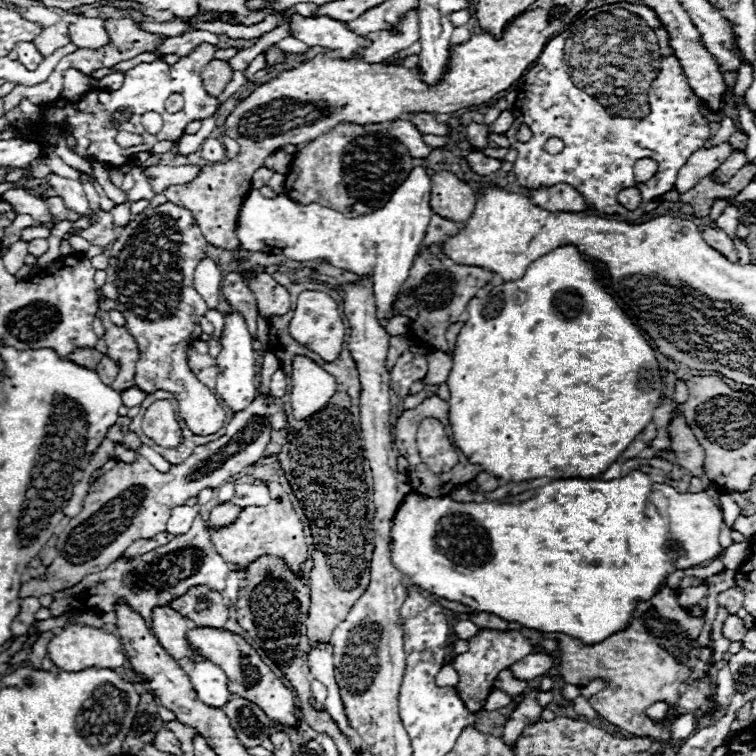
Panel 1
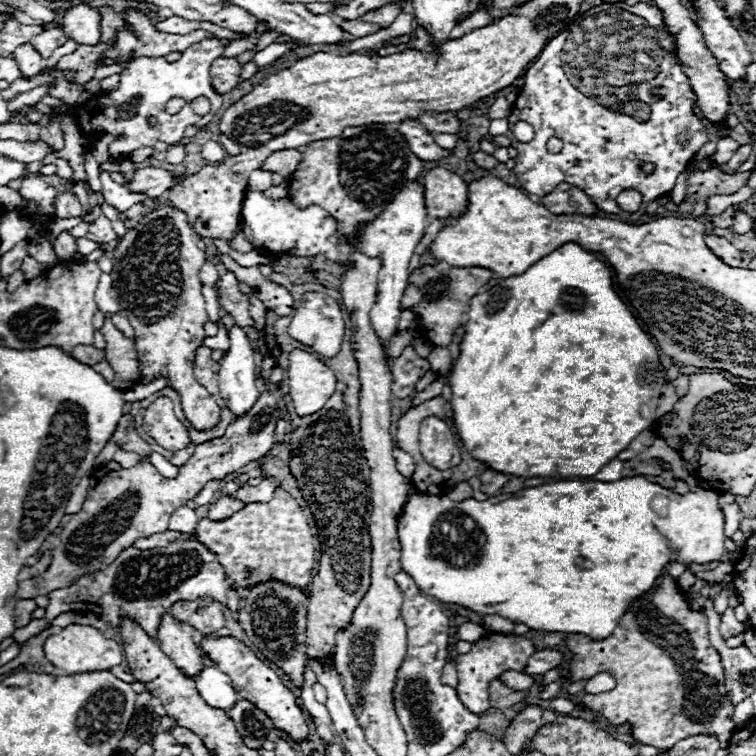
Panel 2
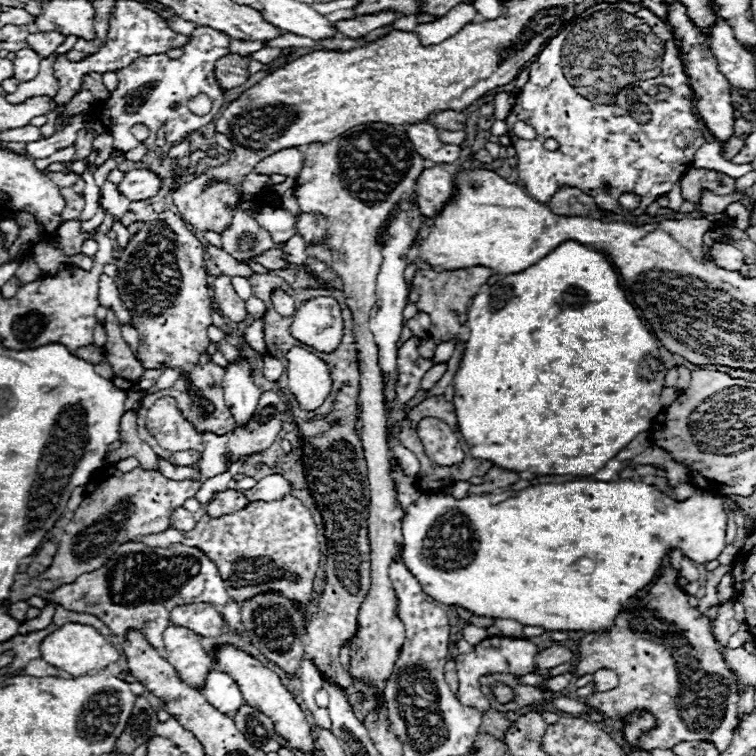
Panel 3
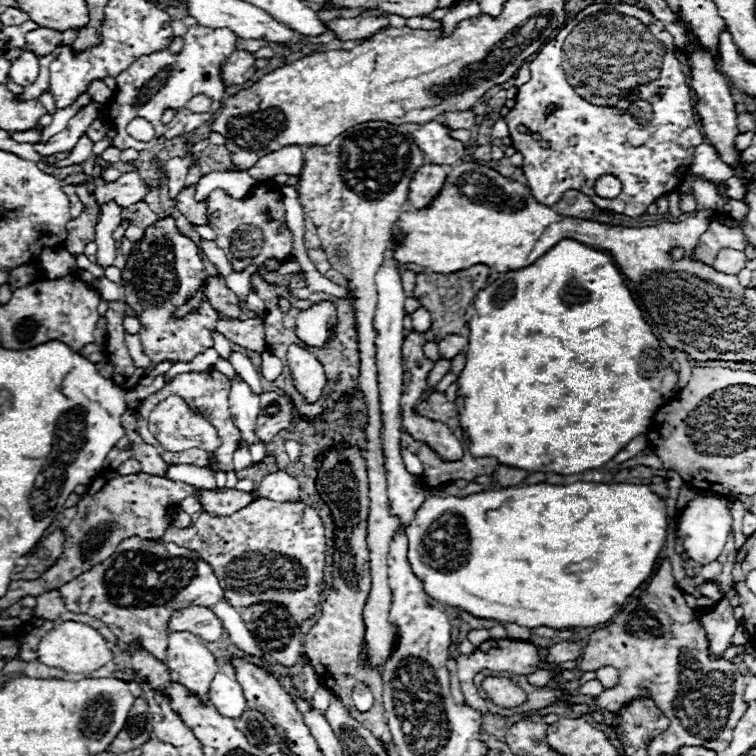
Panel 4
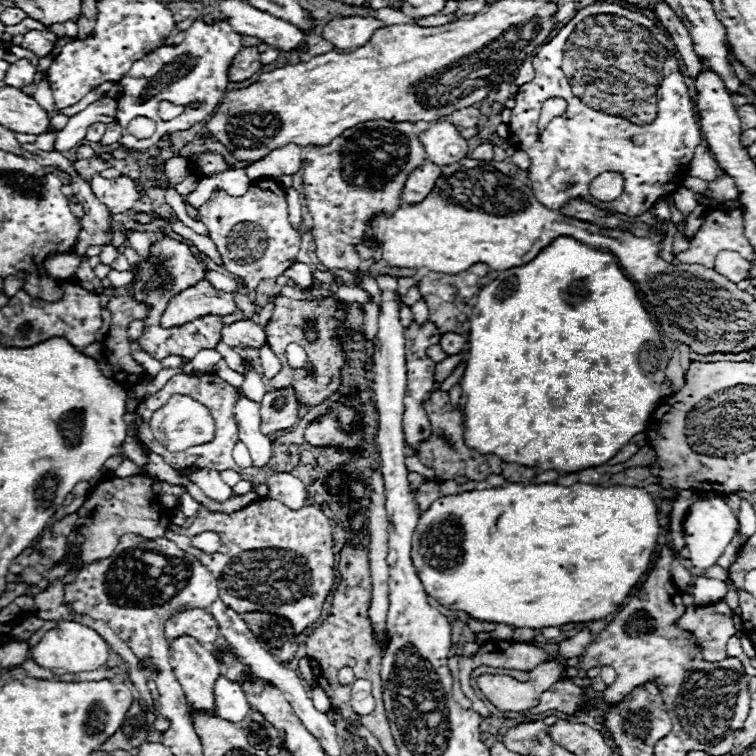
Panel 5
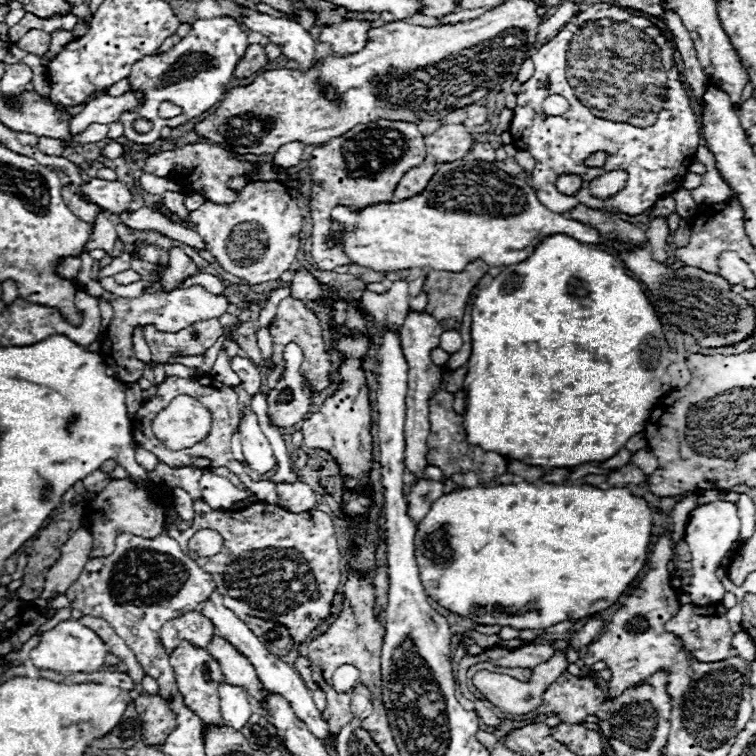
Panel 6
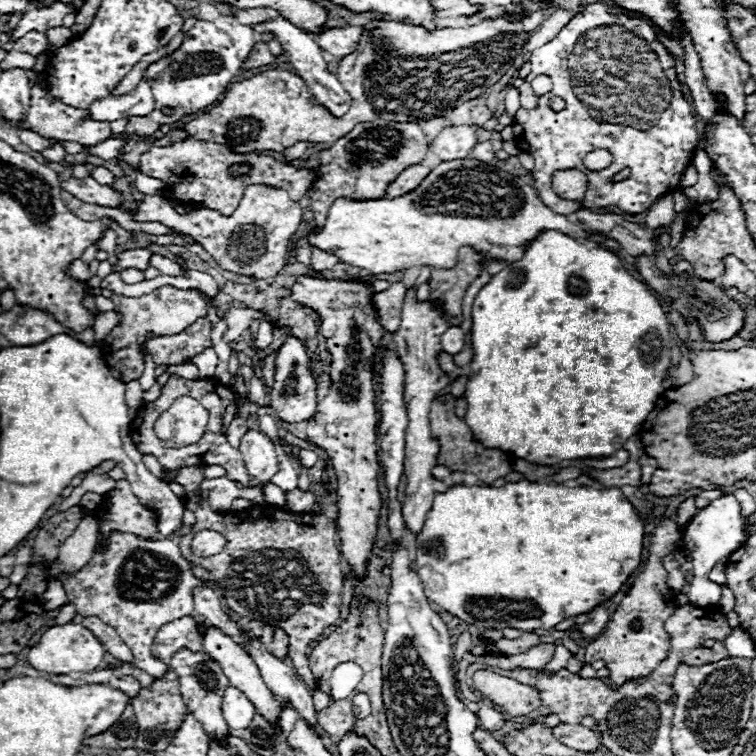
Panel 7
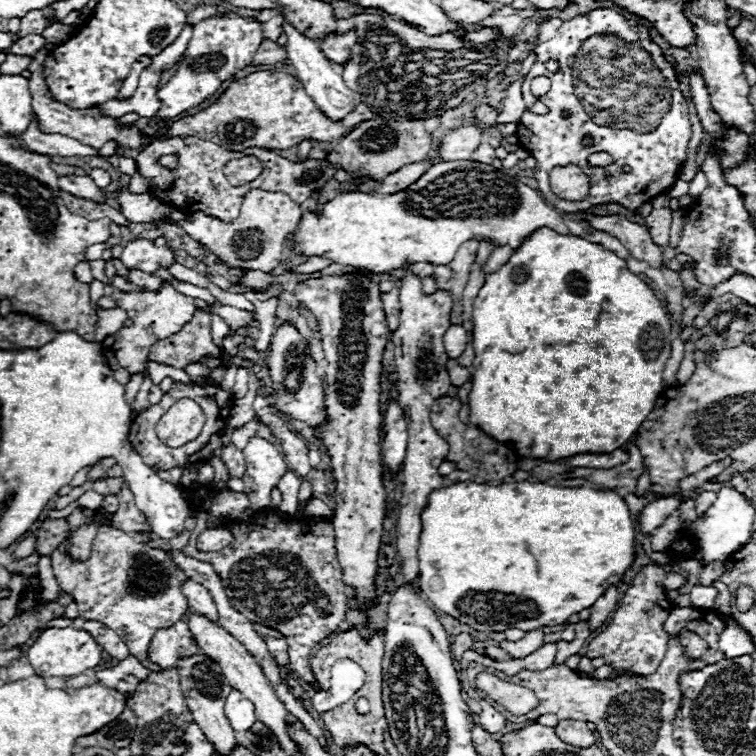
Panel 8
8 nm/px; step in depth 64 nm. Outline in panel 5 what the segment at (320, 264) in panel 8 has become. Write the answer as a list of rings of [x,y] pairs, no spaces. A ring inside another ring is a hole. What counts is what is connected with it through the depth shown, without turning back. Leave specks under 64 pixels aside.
[[[370,120],[362,122],[328,146],[314,146],[304,156],[304,204],[312,216],[314,224],[314,244],[320,262],[328,270],[346,270],[352,272],[358,280],[358,286],[370,294],[370,300],[362,304],[362,334],[366,338],[366,378],[372,382],[372,354],[374,338],[378,330],[378,300],[380,288],[368,274],[374,266],[374,260],[362,260],[354,250],[356,244],[364,240],[368,220],[378,214],[394,214],[400,206],[402,188],[412,170],[422,166],[426,152],[414,132],[410,122],[388,122],[388,120]]]

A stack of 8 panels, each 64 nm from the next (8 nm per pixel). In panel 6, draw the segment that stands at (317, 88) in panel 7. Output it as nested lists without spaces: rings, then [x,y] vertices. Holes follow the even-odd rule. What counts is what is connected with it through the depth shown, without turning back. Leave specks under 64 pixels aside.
[[[242,8],[242,10],[246,12],[246,16],[242,18],[242,24],[250,32],[260,32],[272,44],[280,46],[284,56],[290,60],[296,60],[302,70],[308,70],[318,60],[314,52],[312,36],[298,22],[284,20],[284,18],[272,18],[252,8]]]

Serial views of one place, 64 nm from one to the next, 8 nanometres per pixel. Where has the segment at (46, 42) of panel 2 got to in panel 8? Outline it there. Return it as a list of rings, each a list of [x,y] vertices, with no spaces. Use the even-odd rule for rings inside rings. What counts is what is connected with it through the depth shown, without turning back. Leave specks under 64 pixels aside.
[[[28,34],[24,38],[18,38],[8,52],[12,54],[24,54],[24,56],[34,56],[42,46],[46,44],[44,36],[42,34]]]

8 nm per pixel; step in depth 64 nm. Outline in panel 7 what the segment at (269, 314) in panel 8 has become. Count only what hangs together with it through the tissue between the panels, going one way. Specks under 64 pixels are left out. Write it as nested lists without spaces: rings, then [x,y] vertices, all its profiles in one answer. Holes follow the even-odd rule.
[[[262,320],[260,328],[258,328],[258,334],[256,334],[256,346],[266,350],[266,348],[270,348],[272,340],[274,340],[274,326],[270,322]]]

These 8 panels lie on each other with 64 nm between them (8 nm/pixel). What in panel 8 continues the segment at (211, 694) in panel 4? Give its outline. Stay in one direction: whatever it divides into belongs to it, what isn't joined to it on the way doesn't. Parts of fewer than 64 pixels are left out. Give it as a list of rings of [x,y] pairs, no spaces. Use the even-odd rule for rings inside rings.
[[[232,690],[226,698],[226,704],[224,704],[224,714],[232,726],[232,730],[240,732],[240,730],[248,730],[254,720],[256,720],[256,714],[254,714],[254,704],[238,690]]]

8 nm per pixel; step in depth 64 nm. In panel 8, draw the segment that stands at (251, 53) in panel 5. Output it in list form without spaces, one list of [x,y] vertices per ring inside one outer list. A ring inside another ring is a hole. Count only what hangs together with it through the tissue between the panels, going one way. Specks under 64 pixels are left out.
[[[264,40],[262,46],[258,46],[254,58],[252,58],[252,64],[276,64],[276,62],[284,62],[288,56],[286,56],[286,50],[284,48],[278,48],[276,42],[272,40]]]

